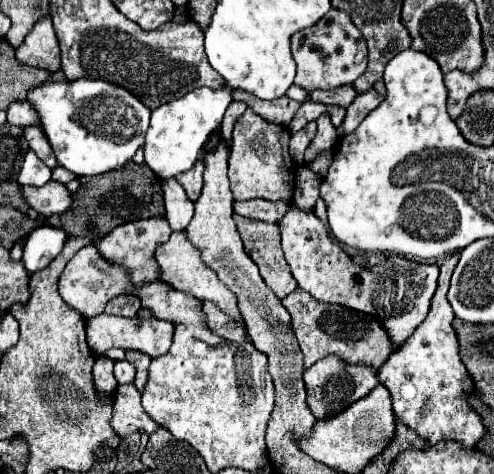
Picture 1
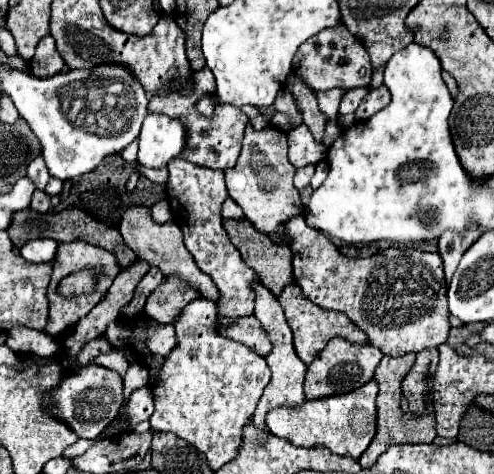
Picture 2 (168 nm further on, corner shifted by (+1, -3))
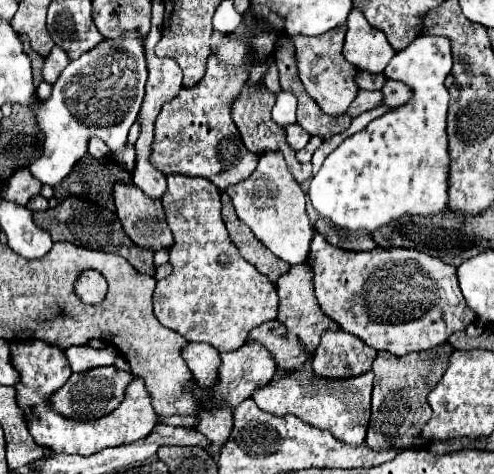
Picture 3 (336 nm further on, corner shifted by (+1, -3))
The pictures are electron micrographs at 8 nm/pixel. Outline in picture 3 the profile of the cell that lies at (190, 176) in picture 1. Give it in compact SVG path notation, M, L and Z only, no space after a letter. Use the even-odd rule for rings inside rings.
M169 174L167 176L167 192L161 198L167 224L175 236L175 244L169 254L169 264L173 272L157 282L153 294L153 310L155 318L179 332L189 342L207 342L215 346L219 352L229 352L245 344L247 334L251 328L259 326L265 320L273 320L277 314L277 292L269 278L251 266L241 252L231 242L225 224L221 220L221 190L209 182L207 178L189 178L183 174Z

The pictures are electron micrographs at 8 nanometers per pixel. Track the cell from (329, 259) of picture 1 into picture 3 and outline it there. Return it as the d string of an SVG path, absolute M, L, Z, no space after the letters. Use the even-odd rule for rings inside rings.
M315 232L307 262L313 270L313 290L321 310L375 350L403 356L435 348L475 320L461 298L455 266L425 252L379 246L369 252L349 252L331 246Z

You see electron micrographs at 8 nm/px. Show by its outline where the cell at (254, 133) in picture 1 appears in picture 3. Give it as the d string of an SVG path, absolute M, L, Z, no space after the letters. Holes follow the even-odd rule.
M263 152L253 174L243 182L225 188L225 192L231 196L239 220L245 222L255 238L261 240L277 258L291 266L305 262L309 254L309 242L313 238L309 216L305 212L305 192L289 174L281 152Z

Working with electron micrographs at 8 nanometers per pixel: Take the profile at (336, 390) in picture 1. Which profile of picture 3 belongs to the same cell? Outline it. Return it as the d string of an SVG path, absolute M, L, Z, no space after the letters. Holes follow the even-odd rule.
M325 332L313 352L313 372L323 378L355 378L371 370L375 356L377 350L353 334Z

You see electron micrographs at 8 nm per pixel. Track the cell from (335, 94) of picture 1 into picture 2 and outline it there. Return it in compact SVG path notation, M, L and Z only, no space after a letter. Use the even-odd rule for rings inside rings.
M353 88L353 90L347 90L343 100L341 100L341 108L339 108L339 114L349 114L349 112L355 112L357 106L361 104L361 100L365 98L365 94L369 92L369 88Z

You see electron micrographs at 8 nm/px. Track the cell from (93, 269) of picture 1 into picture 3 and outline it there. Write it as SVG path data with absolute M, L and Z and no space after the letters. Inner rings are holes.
M249 340L241 348L221 354L221 364L217 368L217 382L209 390L203 390L195 378L191 378L183 386L183 390L191 392L195 396L195 402L197 402L195 418L199 420L199 424L195 424L193 430L201 432L209 440L209 446L205 448L209 456L217 456L223 450L223 446L233 430L233 408L239 406L243 400L251 398L257 388L265 386L271 380L275 368L277 368L277 364L273 362L271 354L261 344Z

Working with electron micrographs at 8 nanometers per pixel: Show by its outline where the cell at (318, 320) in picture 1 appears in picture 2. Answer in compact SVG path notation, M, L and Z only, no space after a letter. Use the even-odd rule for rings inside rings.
M291 282L289 286L285 286L285 290L277 296L279 304L283 306L283 312L285 312L285 318L287 318L287 324L291 326L291 332L293 332L293 340L295 340L295 350L297 350L297 356L305 362L305 364L311 364L313 358L325 348L325 344L333 338L333 336L341 336L349 342L357 342L357 344L365 344L367 338L365 334L341 312L327 312L319 306L315 306L309 298L305 298L305 294L301 294L301 288Z

